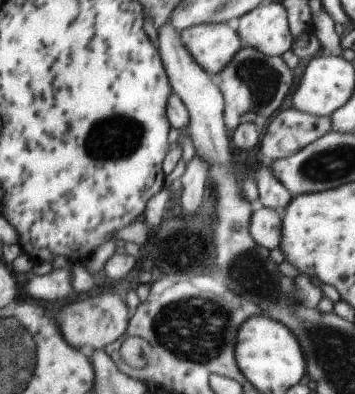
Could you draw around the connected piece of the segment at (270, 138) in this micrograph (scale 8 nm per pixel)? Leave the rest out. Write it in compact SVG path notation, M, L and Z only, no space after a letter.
M292 106L281 110L279 114L273 118L269 126L267 126L265 136L263 136L263 140L261 140L260 153L263 158L268 161L287 158L330 132L330 117L309 114Z

